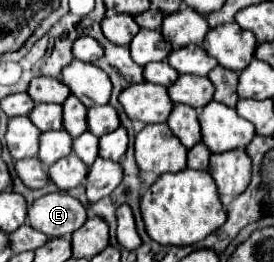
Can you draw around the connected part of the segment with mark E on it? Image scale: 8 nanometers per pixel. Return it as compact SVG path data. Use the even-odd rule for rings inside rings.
M67 192L47 194L35 200L27 216L29 224L51 236L71 236L87 220L85 206Z

